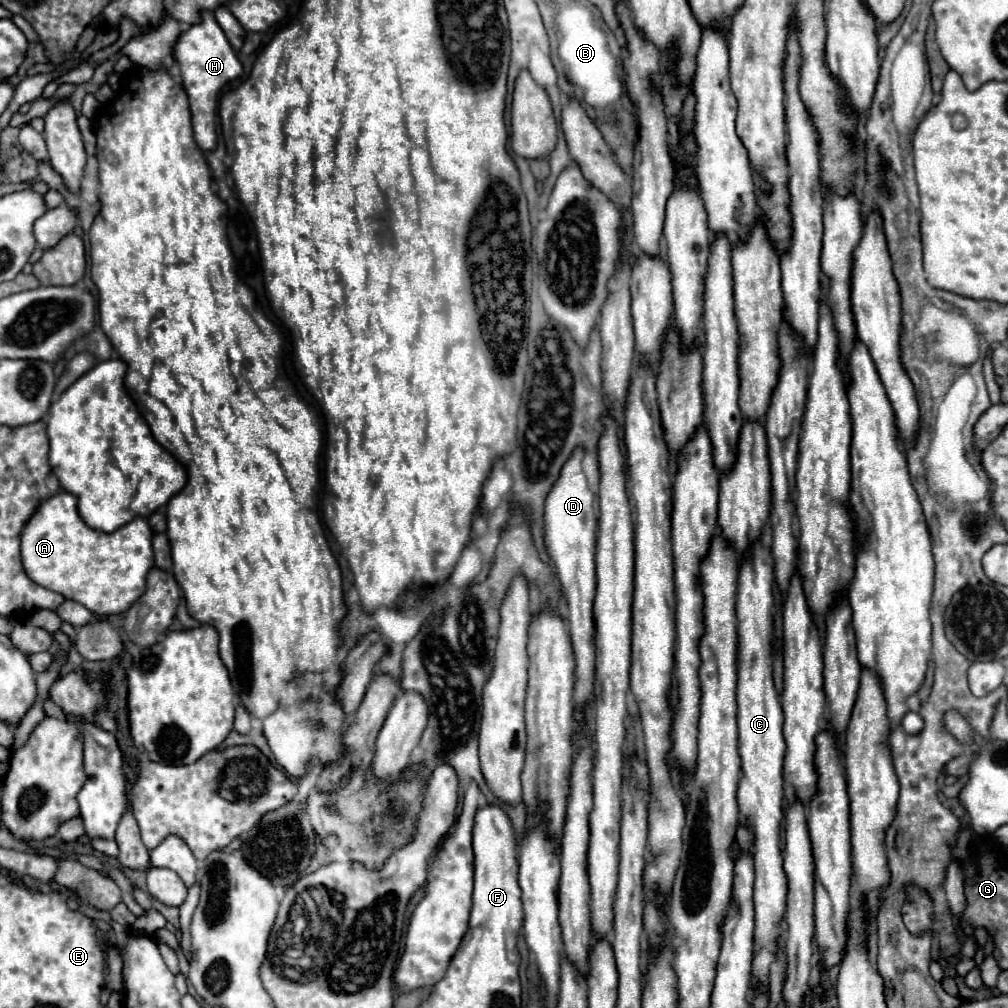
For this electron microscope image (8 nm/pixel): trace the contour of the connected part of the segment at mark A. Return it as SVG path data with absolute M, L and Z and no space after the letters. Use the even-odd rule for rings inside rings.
M59 492L47 500L41 500L33 516L23 524L21 530L21 564L25 574L39 586L59 592L67 600L83 604L97 616L123 614L143 592L147 572L153 568L153 532L145 518L135 518L123 528L107 534L89 528L77 514L77 498L69 492Z

